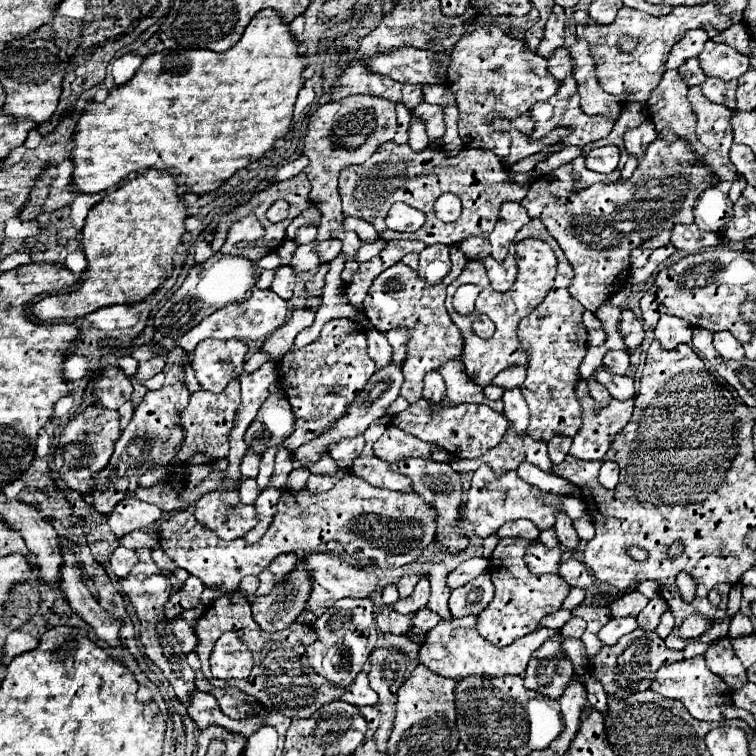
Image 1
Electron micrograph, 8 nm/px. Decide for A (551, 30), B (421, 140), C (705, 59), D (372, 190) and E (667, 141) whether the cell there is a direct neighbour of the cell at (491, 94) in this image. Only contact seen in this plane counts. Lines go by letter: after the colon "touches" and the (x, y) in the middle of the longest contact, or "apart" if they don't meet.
A: touches (540, 55)
B: apart
C: apart
D: touches (484, 149)
E: apart

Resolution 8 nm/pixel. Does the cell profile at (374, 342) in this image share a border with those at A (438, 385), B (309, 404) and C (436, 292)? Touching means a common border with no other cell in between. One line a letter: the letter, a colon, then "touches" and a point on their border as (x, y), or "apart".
A: apart
B: touches (367, 351)
C: touches (378, 330)

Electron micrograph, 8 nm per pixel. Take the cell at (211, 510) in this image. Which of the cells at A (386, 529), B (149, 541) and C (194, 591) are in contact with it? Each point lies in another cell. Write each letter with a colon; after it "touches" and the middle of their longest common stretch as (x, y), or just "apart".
A: touches (212, 528)
B: apart
C: apart

